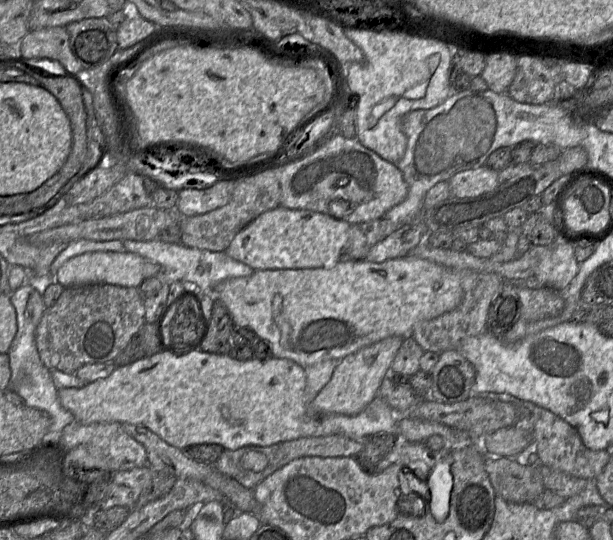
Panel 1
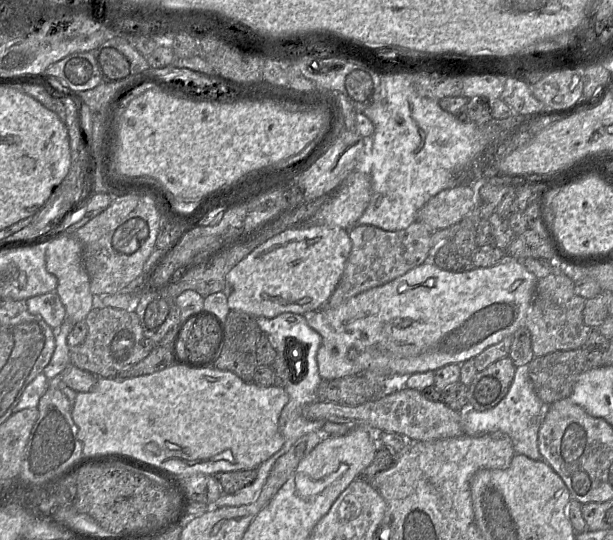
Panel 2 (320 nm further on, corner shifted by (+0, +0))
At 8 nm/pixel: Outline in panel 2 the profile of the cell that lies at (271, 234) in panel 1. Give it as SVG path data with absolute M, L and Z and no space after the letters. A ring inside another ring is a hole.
M324 225L290 227L259 244L236 264L225 277L225 293L229 309L244 312L252 317L274 318L290 312L305 315L322 308L340 281L352 249L348 230Z

